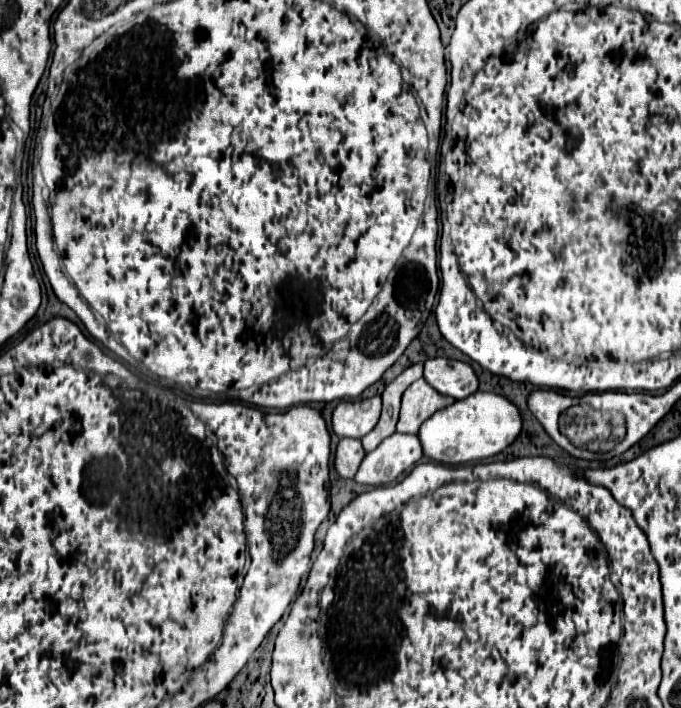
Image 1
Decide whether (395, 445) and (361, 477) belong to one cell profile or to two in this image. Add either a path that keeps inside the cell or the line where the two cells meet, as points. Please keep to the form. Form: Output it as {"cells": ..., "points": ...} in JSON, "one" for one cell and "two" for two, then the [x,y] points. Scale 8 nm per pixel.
{"cells":"one","points":[[374,460]]}

